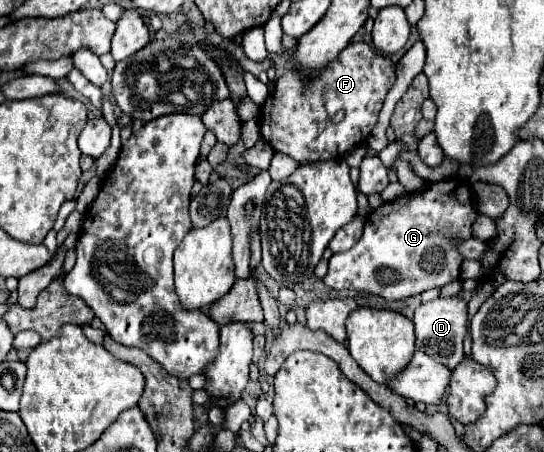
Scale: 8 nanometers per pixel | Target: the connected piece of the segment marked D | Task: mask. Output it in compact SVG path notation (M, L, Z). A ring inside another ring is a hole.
M438 297L434 301L420 303L412 321L416 327L416 347L444 363L444 367L458 367L458 363L464 359L462 343L468 329L468 303L460 297Z

